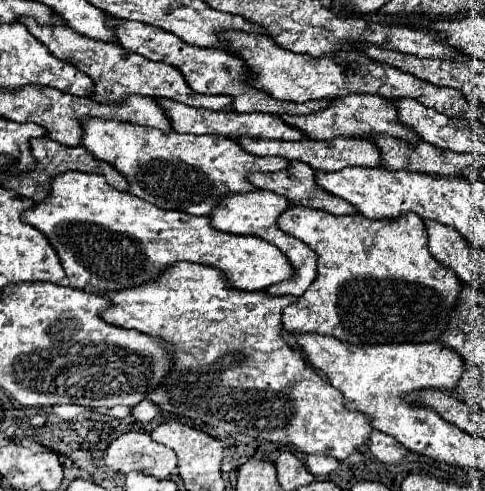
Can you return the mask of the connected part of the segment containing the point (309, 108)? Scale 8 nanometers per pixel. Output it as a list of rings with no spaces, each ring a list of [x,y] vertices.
[[[117,19],[115,23],[117,35],[119,35],[119,45],[131,53],[137,53],[141,57],[147,57],[151,61],[163,61],[173,67],[177,67],[183,77],[187,79],[189,87],[197,93],[209,93],[209,95],[231,95],[233,97],[233,109],[237,113],[271,113],[271,115],[309,115],[323,111],[331,105],[329,99],[319,99],[319,101],[307,101],[307,103],[287,103],[273,99],[267,95],[263,89],[255,89],[249,83],[249,69],[245,63],[231,55],[229,51],[221,49],[203,49],[203,47],[193,47],[183,43],[177,35],[171,35],[167,31],[159,31],[157,27],[147,27],[143,23],[135,21],[121,21]]]

